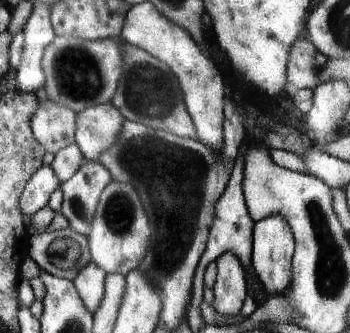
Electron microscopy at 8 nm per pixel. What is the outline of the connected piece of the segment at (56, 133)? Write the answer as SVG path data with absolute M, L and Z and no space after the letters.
M44 86L34 92L40 100L40 108L36 108L38 112L32 116L31 129L34 130L35 138L44 146L47 152L56 155L59 151L63 151L70 144L75 144L75 131L76 131L76 112L72 112L66 106L58 106L54 104L48 96Z

